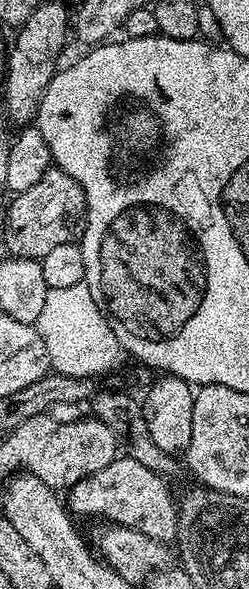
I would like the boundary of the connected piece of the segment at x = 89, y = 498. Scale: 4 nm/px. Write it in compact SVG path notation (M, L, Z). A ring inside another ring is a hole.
M119 455L109 467L97 471L97 475L89 475L72 485L65 504L76 518L107 517L103 519L110 524L133 527L153 539L171 543L179 536L179 506L176 494L171 494L167 485L170 484L164 478L137 463L137 459Z

